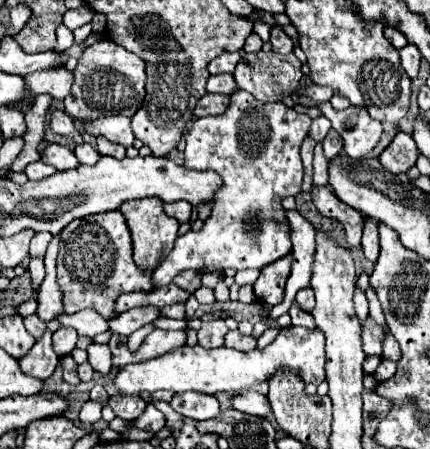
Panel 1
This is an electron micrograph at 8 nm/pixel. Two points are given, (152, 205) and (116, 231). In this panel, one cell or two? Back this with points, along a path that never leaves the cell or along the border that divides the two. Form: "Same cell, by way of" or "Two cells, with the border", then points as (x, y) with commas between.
Two cells, with the border (119, 210), (124, 216), (126, 225), (131, 233), (134, 263), (140, 268), (140, 271), (151, 272)

